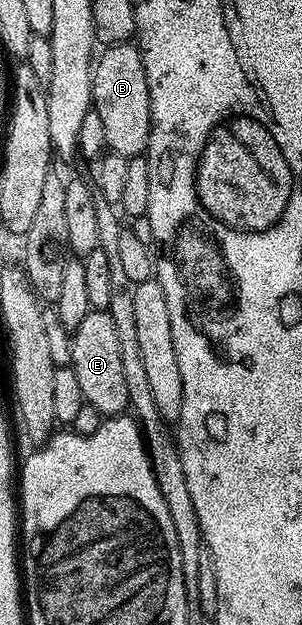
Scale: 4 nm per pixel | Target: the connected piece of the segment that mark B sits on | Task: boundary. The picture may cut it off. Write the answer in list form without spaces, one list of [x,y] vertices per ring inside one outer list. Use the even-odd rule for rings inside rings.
[[[132,42],[114,43],[98,54],[93,67],[93,106],[92,110],[99,113],[103,121],[103,137],[106,148],[115,154],[126,157],[141,157],[146,154],[151,133],[151,97],[147,85],[147,73],[143,65],[140,46]]]

